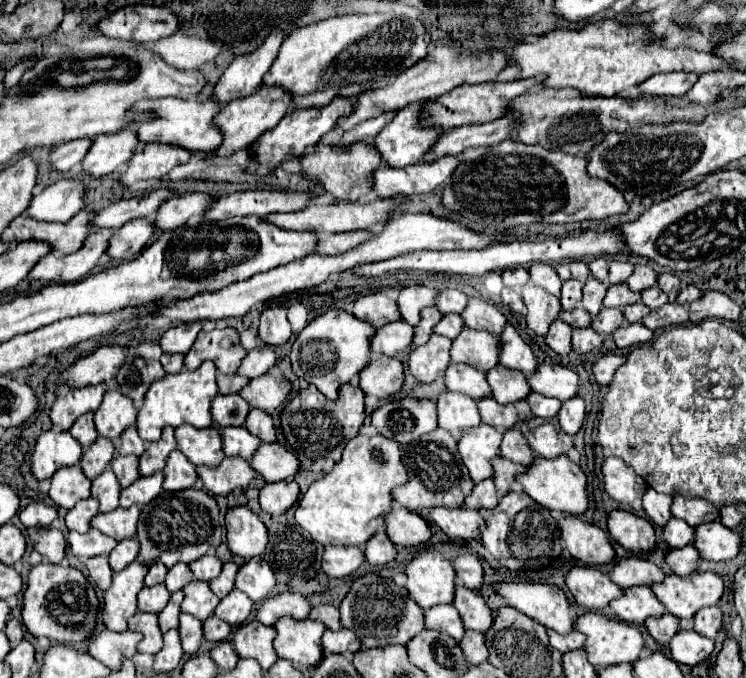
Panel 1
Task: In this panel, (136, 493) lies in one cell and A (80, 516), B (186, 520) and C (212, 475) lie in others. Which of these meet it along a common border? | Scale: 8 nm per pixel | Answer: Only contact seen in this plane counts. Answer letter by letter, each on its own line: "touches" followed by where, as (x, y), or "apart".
A: apart
B: touches (152, 500)
C: apart

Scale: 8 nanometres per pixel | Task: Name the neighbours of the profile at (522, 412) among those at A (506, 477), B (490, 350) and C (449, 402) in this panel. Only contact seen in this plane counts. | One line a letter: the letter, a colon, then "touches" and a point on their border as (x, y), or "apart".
A: apart
B: apart
C: touches (478, 412)

